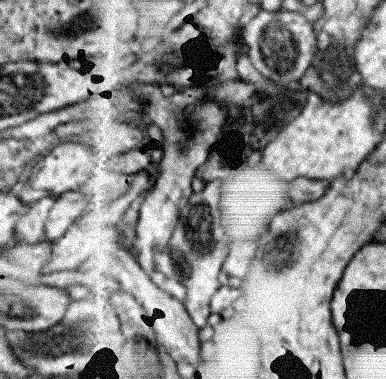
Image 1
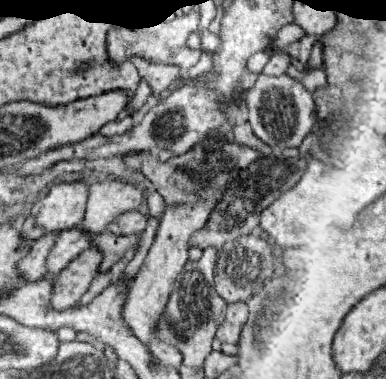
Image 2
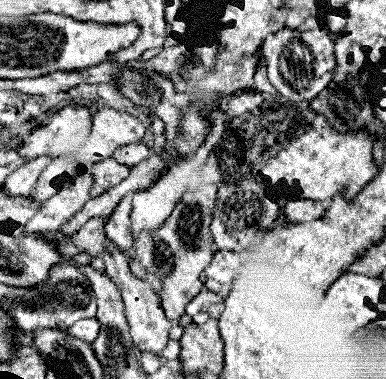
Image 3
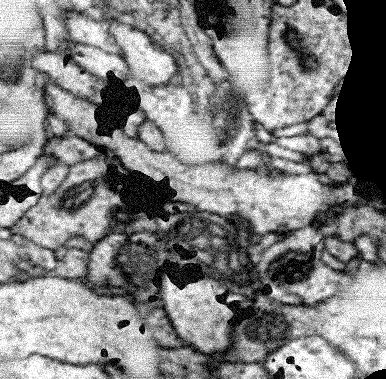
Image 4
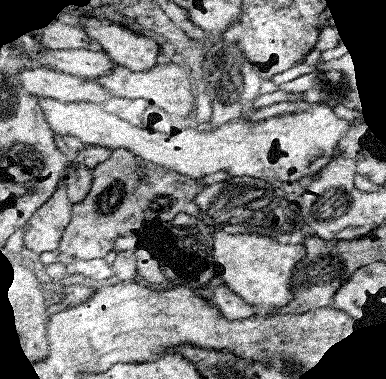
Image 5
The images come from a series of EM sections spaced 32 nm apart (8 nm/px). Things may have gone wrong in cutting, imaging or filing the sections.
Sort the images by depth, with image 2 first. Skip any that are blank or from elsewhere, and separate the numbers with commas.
2, 1, 3, 4, 5

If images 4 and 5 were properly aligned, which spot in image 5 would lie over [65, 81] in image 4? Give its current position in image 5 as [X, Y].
[62, 94]

